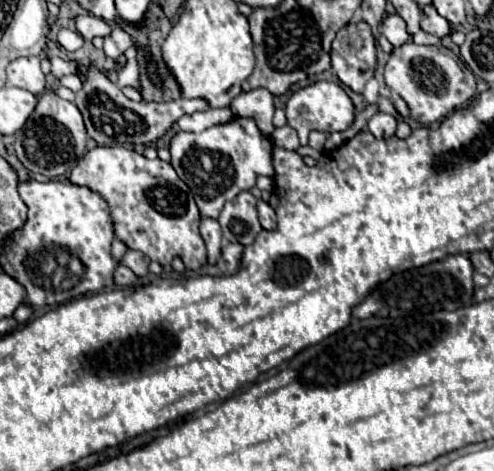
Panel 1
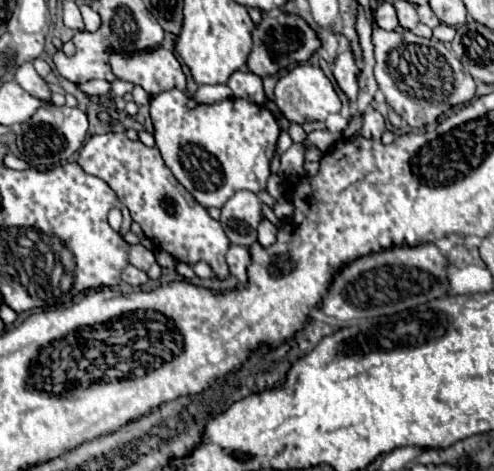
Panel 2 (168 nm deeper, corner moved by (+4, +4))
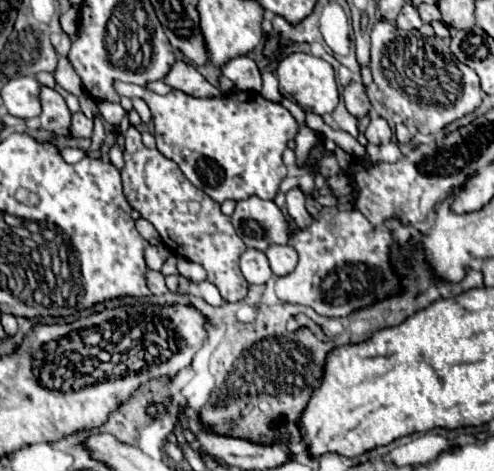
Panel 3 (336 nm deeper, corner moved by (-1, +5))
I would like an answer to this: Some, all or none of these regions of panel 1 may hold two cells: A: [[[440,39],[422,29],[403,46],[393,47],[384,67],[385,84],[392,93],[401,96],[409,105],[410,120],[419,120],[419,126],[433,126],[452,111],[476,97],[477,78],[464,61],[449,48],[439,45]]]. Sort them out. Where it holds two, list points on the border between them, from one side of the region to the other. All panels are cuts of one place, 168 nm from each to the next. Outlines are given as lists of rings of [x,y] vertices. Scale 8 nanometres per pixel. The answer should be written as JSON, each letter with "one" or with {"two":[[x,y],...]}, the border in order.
{"A":{"two":[[410,40],[417,44],[438,45]]}}

